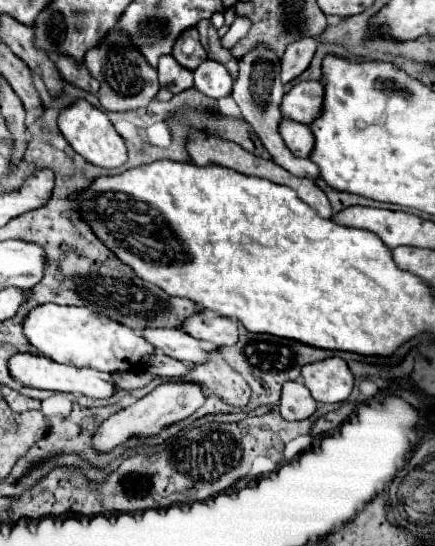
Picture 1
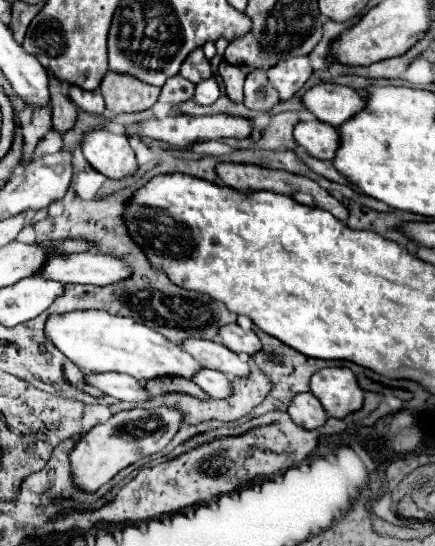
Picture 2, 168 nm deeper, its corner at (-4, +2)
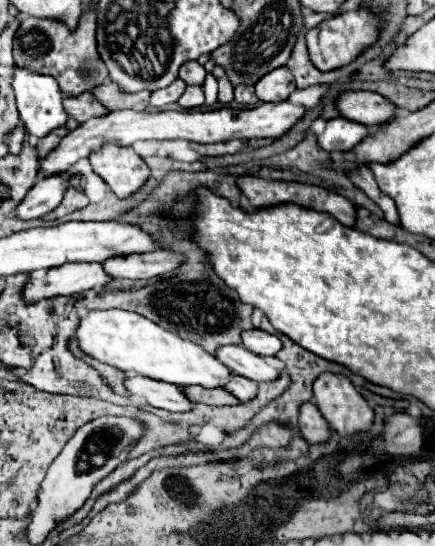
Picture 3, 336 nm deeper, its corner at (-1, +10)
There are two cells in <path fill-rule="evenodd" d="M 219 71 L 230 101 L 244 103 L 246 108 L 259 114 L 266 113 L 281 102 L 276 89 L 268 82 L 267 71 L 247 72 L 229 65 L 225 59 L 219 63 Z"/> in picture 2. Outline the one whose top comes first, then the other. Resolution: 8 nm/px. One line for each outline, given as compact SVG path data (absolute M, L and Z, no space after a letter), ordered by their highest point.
M225 59L219 63L219 73L222 75L226 95L234 103L243 103L243 86L247 76L246 69L229 65Z
M267 71L247 72L243 86L243 105L246 108L255 113L264 114L280 102L276 89L268 82Z

